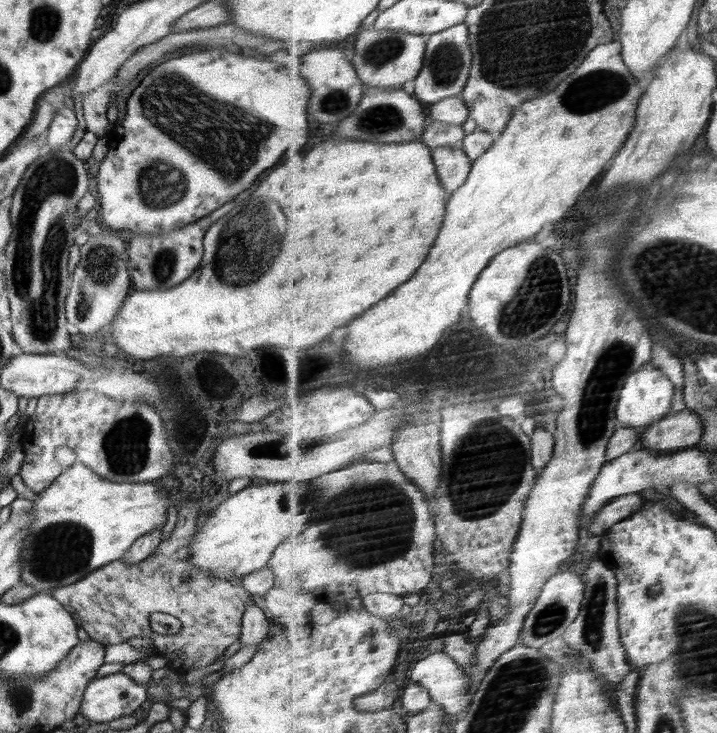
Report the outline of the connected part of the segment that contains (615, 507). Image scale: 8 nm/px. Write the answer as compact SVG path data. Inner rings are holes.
M641 493L628 494L617 498L616 501L609 502L601 513L598 513L596 520L589 526L588 532L603 536L606 532L616 526L626 518L633 517L645 509L646 498Z

